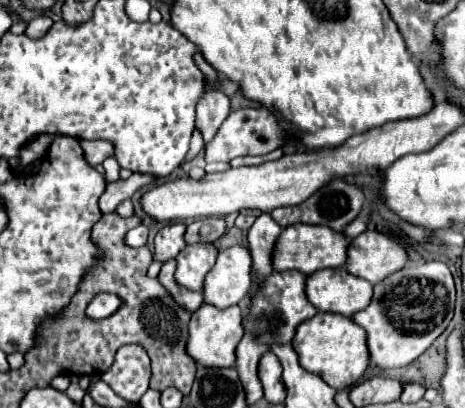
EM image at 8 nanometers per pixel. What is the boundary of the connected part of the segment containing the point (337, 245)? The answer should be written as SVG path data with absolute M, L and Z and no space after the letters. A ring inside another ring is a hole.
M292 225L282 229L274 251L272 251L272 269L274 271L288 271L296 269L304 275L310 275L318 269L326 267L344 267L346 263L346 249L348 239L342 233L332 231L330 227L312 227L312 225Z

